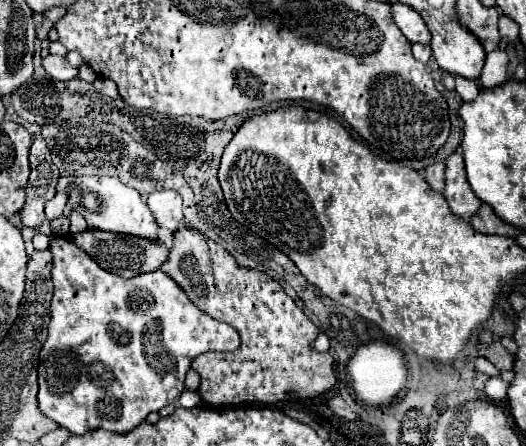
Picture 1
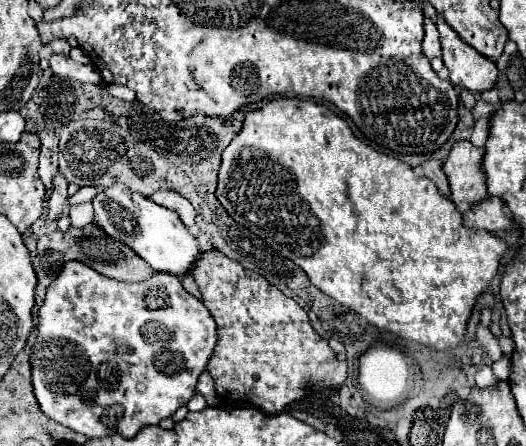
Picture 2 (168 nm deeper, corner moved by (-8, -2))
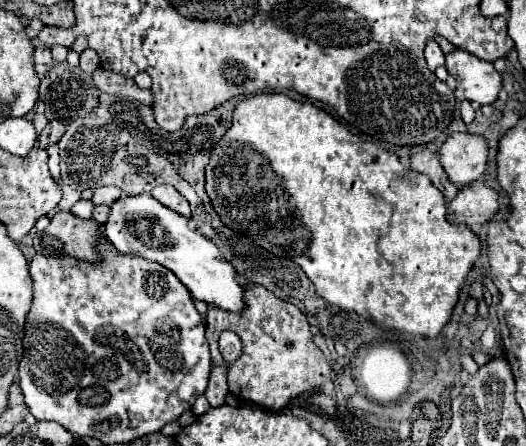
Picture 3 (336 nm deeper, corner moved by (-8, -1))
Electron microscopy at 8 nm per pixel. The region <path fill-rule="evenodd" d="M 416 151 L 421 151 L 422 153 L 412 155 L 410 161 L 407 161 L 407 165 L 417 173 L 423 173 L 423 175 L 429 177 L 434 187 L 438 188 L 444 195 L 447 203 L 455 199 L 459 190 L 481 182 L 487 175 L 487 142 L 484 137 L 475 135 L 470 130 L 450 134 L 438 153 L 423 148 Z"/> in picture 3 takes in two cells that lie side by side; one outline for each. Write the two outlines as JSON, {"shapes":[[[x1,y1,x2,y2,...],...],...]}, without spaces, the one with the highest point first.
{"shapes":[[[470,130,450,134,438,154,449,182,459,190,481,182,487,175,487,142]],[[423,148,416,151,422,153,416,153,416,155,410,157,410,161,407,161,410,169,429,177,434,187,438,188,444,195,447,203,454,200,459,189,453,186,453,183,450,183,447,175,445,175,439,161,439,154]]]}

